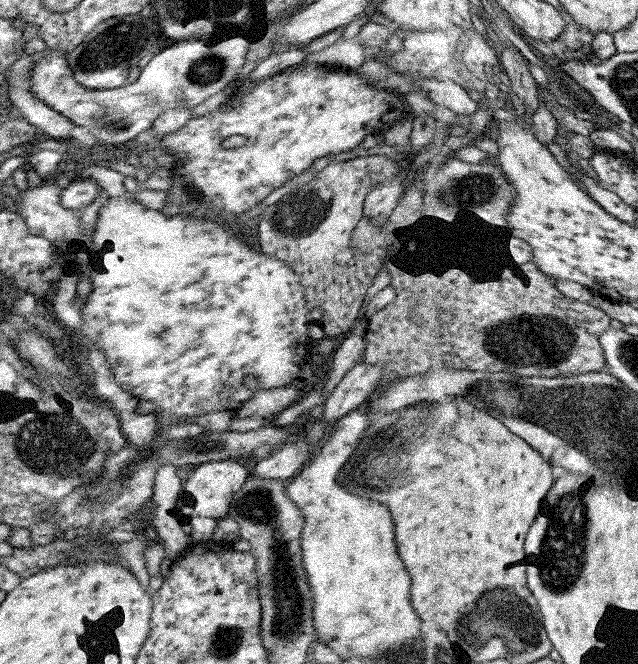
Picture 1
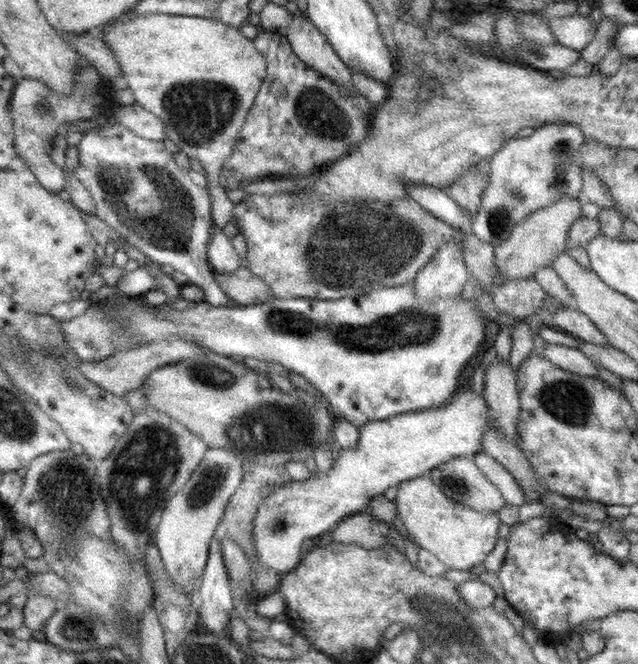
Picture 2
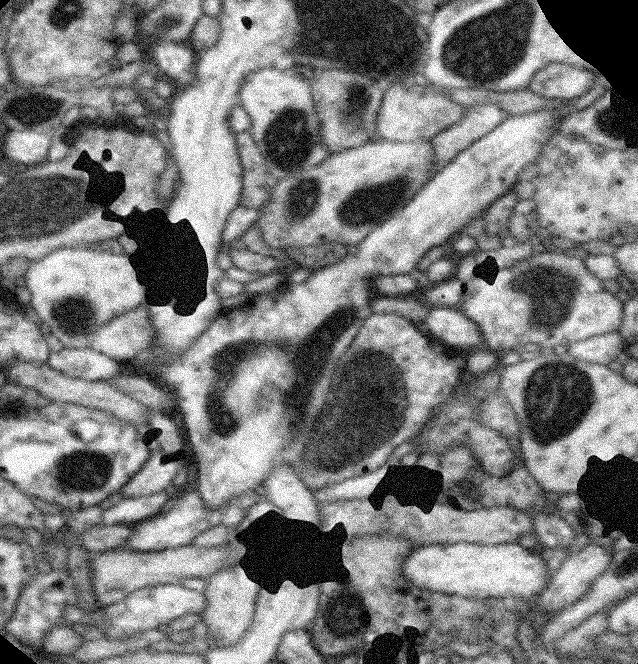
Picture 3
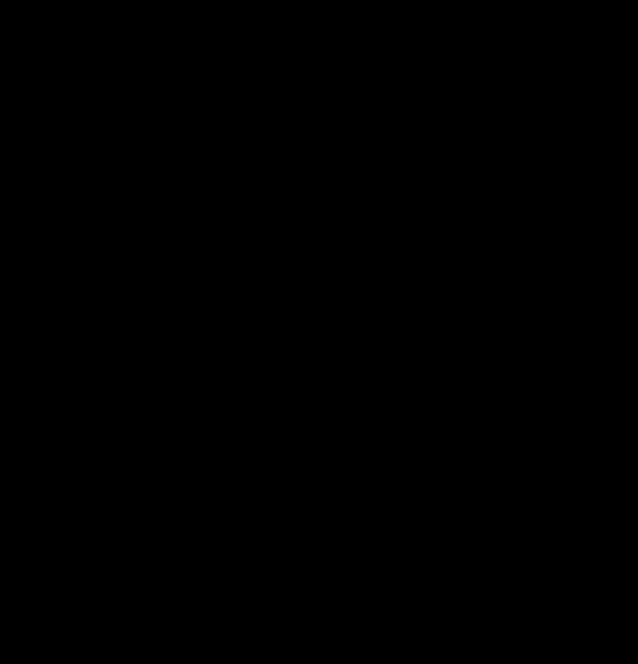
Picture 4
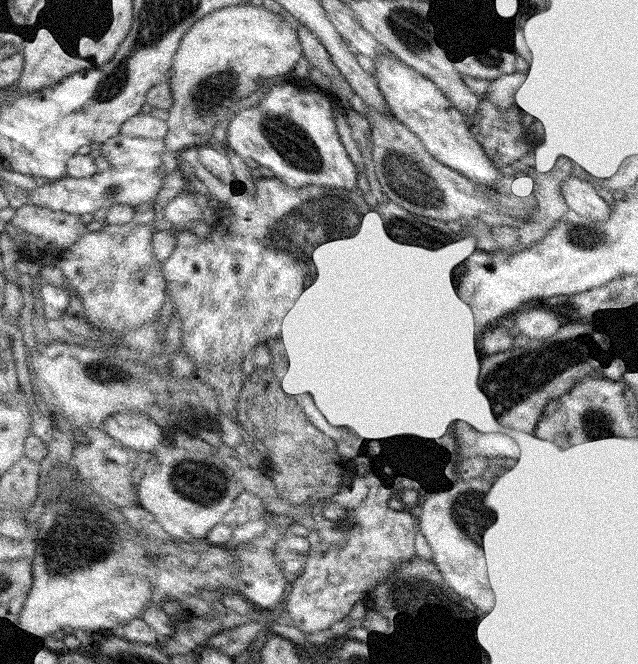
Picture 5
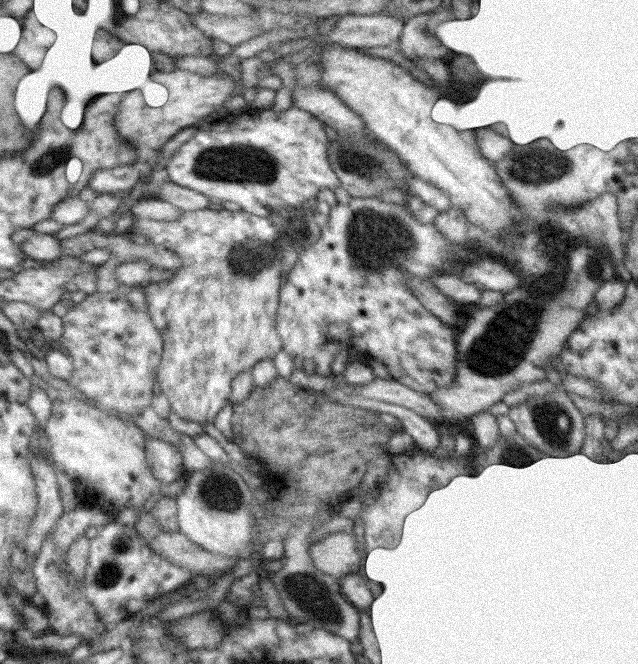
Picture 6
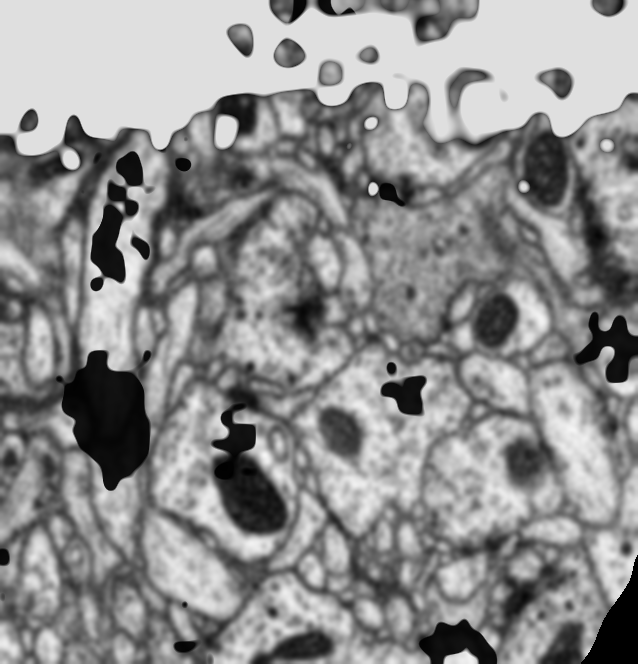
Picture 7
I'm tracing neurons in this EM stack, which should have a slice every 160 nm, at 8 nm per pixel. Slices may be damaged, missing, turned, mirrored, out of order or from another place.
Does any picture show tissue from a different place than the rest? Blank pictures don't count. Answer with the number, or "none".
1

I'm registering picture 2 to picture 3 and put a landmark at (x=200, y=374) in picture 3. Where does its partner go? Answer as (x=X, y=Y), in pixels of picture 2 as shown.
(x=425, y=396)

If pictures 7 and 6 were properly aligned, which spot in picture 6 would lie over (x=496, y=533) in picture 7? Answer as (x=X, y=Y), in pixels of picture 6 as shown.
(x=61, y=345)

